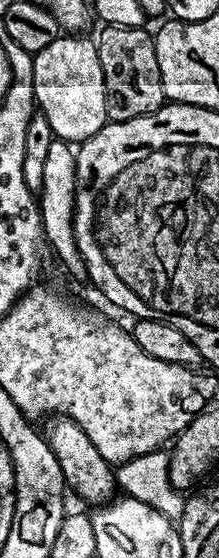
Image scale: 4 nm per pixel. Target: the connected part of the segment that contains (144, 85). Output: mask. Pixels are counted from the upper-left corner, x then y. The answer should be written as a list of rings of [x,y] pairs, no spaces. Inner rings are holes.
[[[105,26],[96,36],[100,54],[100,70],[104,70],[106,87],[106,119],[127,120],[152,114],[167,103],[160,82],[160,65],[156,63],[154,37],[145,27]]]

